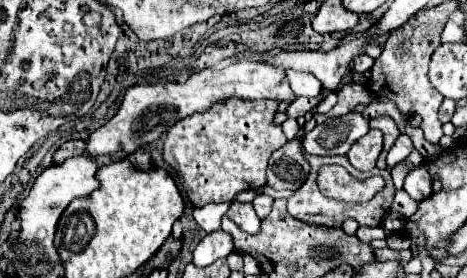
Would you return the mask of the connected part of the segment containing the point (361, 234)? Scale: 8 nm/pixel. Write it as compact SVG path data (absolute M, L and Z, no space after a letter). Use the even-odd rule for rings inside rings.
M359 226L359 230L355 232L355 236L361 240L361 242L365 242L365 244L369 244L371 240L375 240L375 238L385 238L385 232L383 232L383 228L367 228L367 226Z

